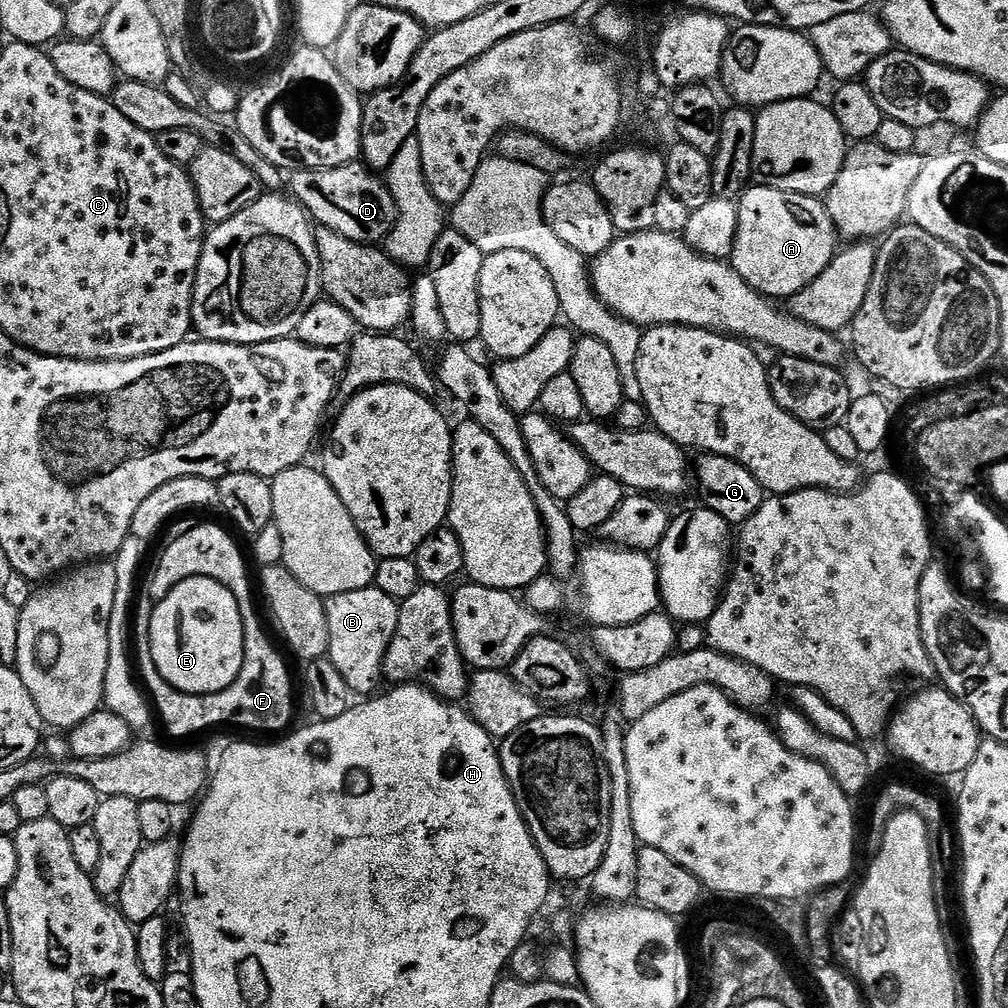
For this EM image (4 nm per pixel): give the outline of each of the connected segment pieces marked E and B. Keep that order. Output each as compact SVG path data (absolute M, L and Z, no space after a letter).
M195 576L178 581L161 596L148 620L150 662L158 674L187 696L209 696L229 688L244 661L244 623L234 594L214 578Z
M373 586L327 597L324 609L328 627L327 659L338 666L338 674L346 678L346 686L350 686L353 694L360 698L371 697L377 691L376 683L381 683L384 655L398 624L398 601Z

